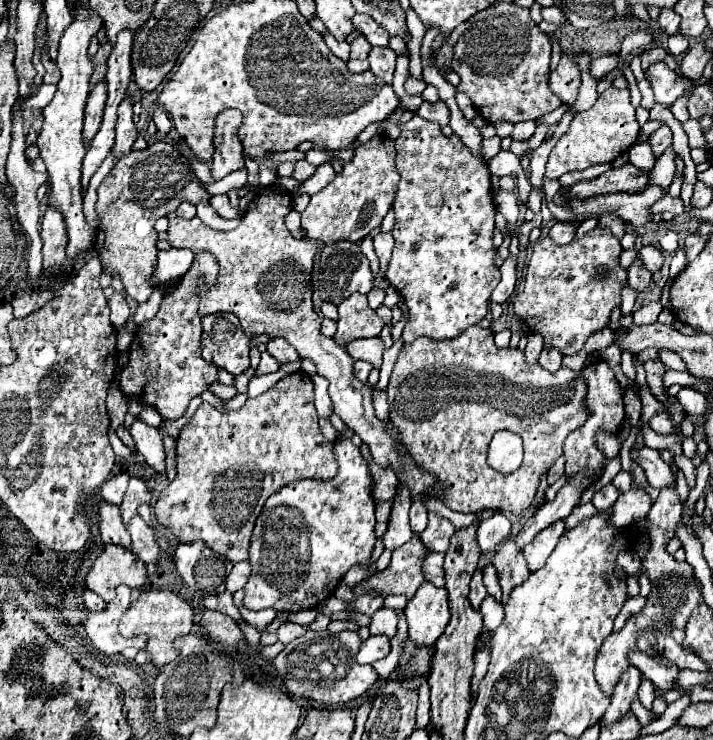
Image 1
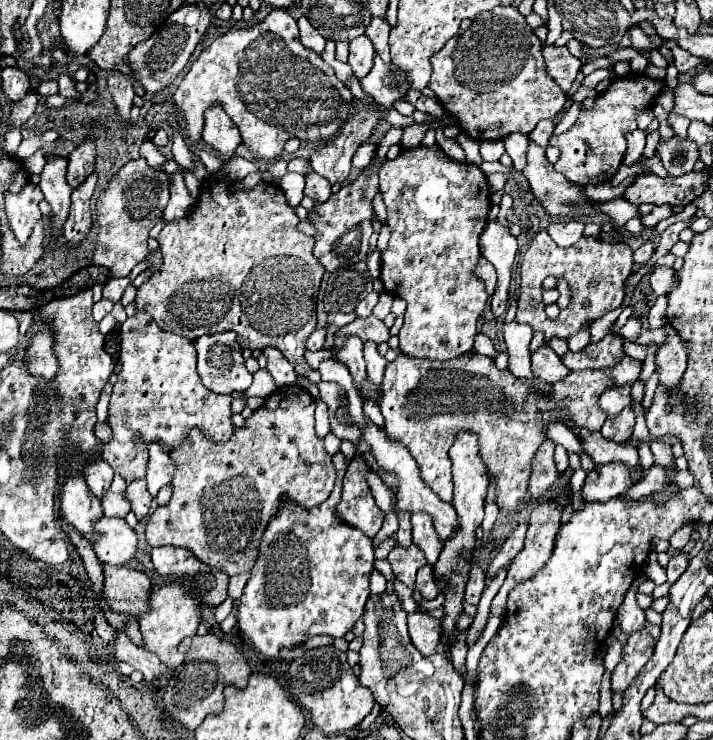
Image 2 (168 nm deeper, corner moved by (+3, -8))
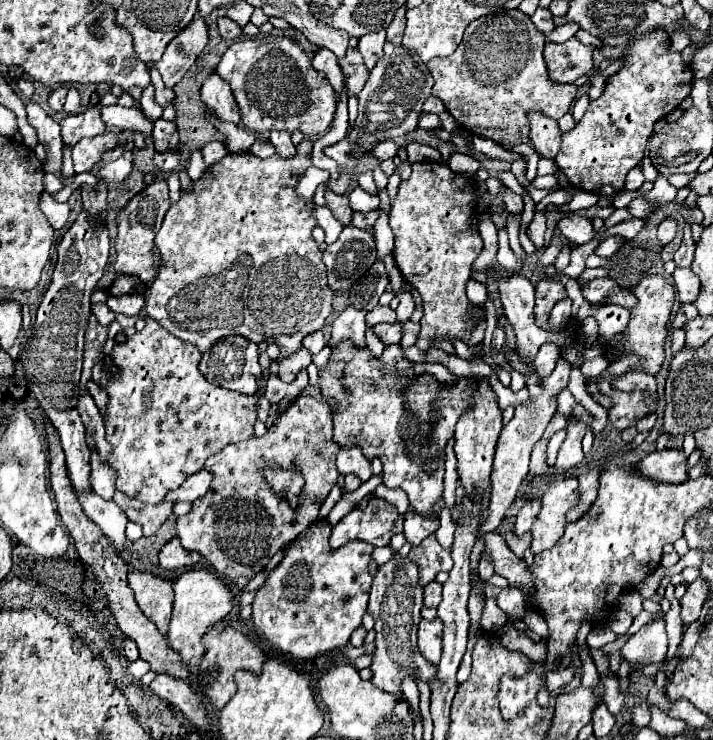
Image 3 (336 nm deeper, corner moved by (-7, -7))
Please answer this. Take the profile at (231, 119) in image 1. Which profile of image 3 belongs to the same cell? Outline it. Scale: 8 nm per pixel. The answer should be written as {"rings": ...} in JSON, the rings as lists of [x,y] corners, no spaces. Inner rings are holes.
{"rings":[[[212,74],[202,90],[202,100],[204,104],[214,110],[214,114],[224,120],[224,122],[232,122],[232,124],[240,124],[240,110],[238,110],[238,104],[232,96],[232,90],[228,86],[228,82],[224,82],[222,78],[218,78],[216,74]]]}

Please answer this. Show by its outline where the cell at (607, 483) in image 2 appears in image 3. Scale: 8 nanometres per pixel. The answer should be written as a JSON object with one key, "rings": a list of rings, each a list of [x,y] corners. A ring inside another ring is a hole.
{"rings":[[[682,450],[650,452],[636,464],[636,474],[652,482],[684,482],[686,480],[686,458]]]}

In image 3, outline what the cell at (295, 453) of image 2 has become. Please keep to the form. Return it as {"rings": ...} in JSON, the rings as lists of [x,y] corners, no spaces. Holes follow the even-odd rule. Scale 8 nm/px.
{"rings":[[[298,396],[262,438],[250,436],[206,460],[204,468],[212,472],[212,484],[202,498],[192,502],[188,514],[176,518],[176,538],[186,550],[200,552],[228,582],[242,590],[282,546],[318,518],[320,504],[338,478],[338,450],[338,444],[332,440],[328,404],[314,396]],[[264,468],[296,468],[304,476],[304,488],[296,508],[268,486]]]}

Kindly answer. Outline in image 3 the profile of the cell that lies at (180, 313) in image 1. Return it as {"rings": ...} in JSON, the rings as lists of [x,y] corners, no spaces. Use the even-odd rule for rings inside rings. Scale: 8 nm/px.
{"rings":[[[146,318],[144,330],[130,336],[124,344],[116,344],[110,358],[120,372],[114,374],[114,382],[106,386],[110,402],[104,422],[106,440],[112,446],[108,464],[118,472],[116,486],[120,492],[142,502],[156,504],[168,490],[180,486],[188,474],[200,470],[206,458],[222,452],[228,444],[246,440],[254,434],[258,396],[244,396],[206,382],[198,370],[202,352],[196,346],[182,342],[174,334],[168,334],[168,330],[162,328],[154,318]]]}

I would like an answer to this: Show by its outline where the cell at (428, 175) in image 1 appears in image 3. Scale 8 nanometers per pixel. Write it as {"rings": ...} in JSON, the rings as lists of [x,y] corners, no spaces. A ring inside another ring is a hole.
{"rings":[[[424,160],[424,162],[414,162],[412,164],[412,176],[398,186],[398,194],[392,202],[392,212],[390,212],[390,228],[394,232],[394,260],[398,270],[402,272],[404,280],[416,288],[422,298],[424,298],[424,316],[420,320],[420,334],[416,340],[416,346],[422,352],[432,350],[434,340],[446,340],[454,344],[456,340],[462,340],[464,330],[468,326],[468,310],[470,310],[470,300],[466,296],[466,284],[470,280],[470,268],[472,262],[478,258],[482,252],[482,236],[472,228],[474,216],[478,216],[478,180],[452,172],[446,164],[434,162],[434,160]]]}

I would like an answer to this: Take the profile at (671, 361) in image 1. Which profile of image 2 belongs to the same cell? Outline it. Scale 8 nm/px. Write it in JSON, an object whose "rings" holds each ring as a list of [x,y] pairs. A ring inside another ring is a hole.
{"rings":[[[624,341],[624,355],[632,357],[636,361],[644,361],[646,347],[644,345],[638,345],[638,343],[632,343],[632,341]]]}

